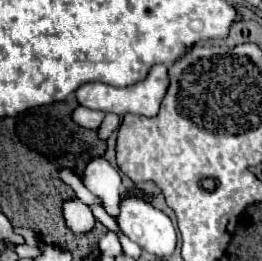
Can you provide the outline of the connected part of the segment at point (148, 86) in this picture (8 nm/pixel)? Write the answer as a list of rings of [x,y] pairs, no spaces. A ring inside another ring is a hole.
[[[155,64],[155,66],[149,68],[145,80],[141,80],[141,82],[135,82],[135,84],[125,86],[125,88],[115,88],[115,86],[101,84],[101,82],[87,82],[87,84],[83,84],[75,90],[75,96],[77,96],[81,106],[87,106],[91,110],[113,112],[113,114],[119,114],[119,116],[123,116],[125,112],[155,116],[159,112],[159,104],[161,104],[161,98],[163,98],[165,90],[167,90],[167,66],[165,64]]]

